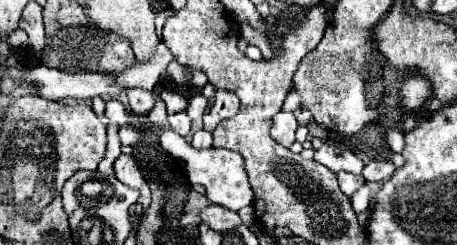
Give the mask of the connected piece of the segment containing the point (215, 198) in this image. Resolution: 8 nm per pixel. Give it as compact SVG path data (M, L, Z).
M151 91L153 97L155 97L155 107L149 111L147 119L151 123L161 123L163 125L163 133L159 137L161 141L161 147L175 159L183 159L187 163L187 179L189 183L201 183L207 187L207 199L215 205L221 205L225 209L231 209L231 211L239 211L241 207L247 207L251 205L253 201L253 191L249 187L249 181L247 181L247 171L245 171L245 161L239 153L231 151L231 149L217 149L217 147L211 147L211 149L203 149L203 151L197 151L193 149L183 137L179 137L177 133L171 133L169 125L167 125L167 111L165 111L165 103L161 101L159 93L157 91Z

